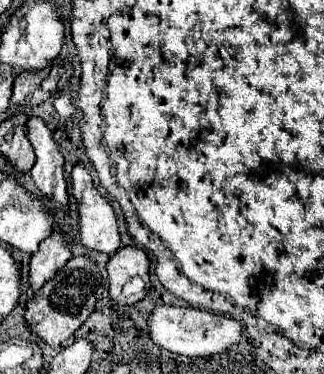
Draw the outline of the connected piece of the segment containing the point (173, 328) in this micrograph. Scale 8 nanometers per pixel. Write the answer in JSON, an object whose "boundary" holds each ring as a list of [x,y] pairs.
{"boundary":[[[157,305],[149,317],[149,329],[151,329],[151,339],[159,347],[185,357],[211,357],[217,353],[225,353],[227,349],[231,349],[241,341],[239,321],[219,313],[209,313],[205,309],[193,309],[193,307]]]}

